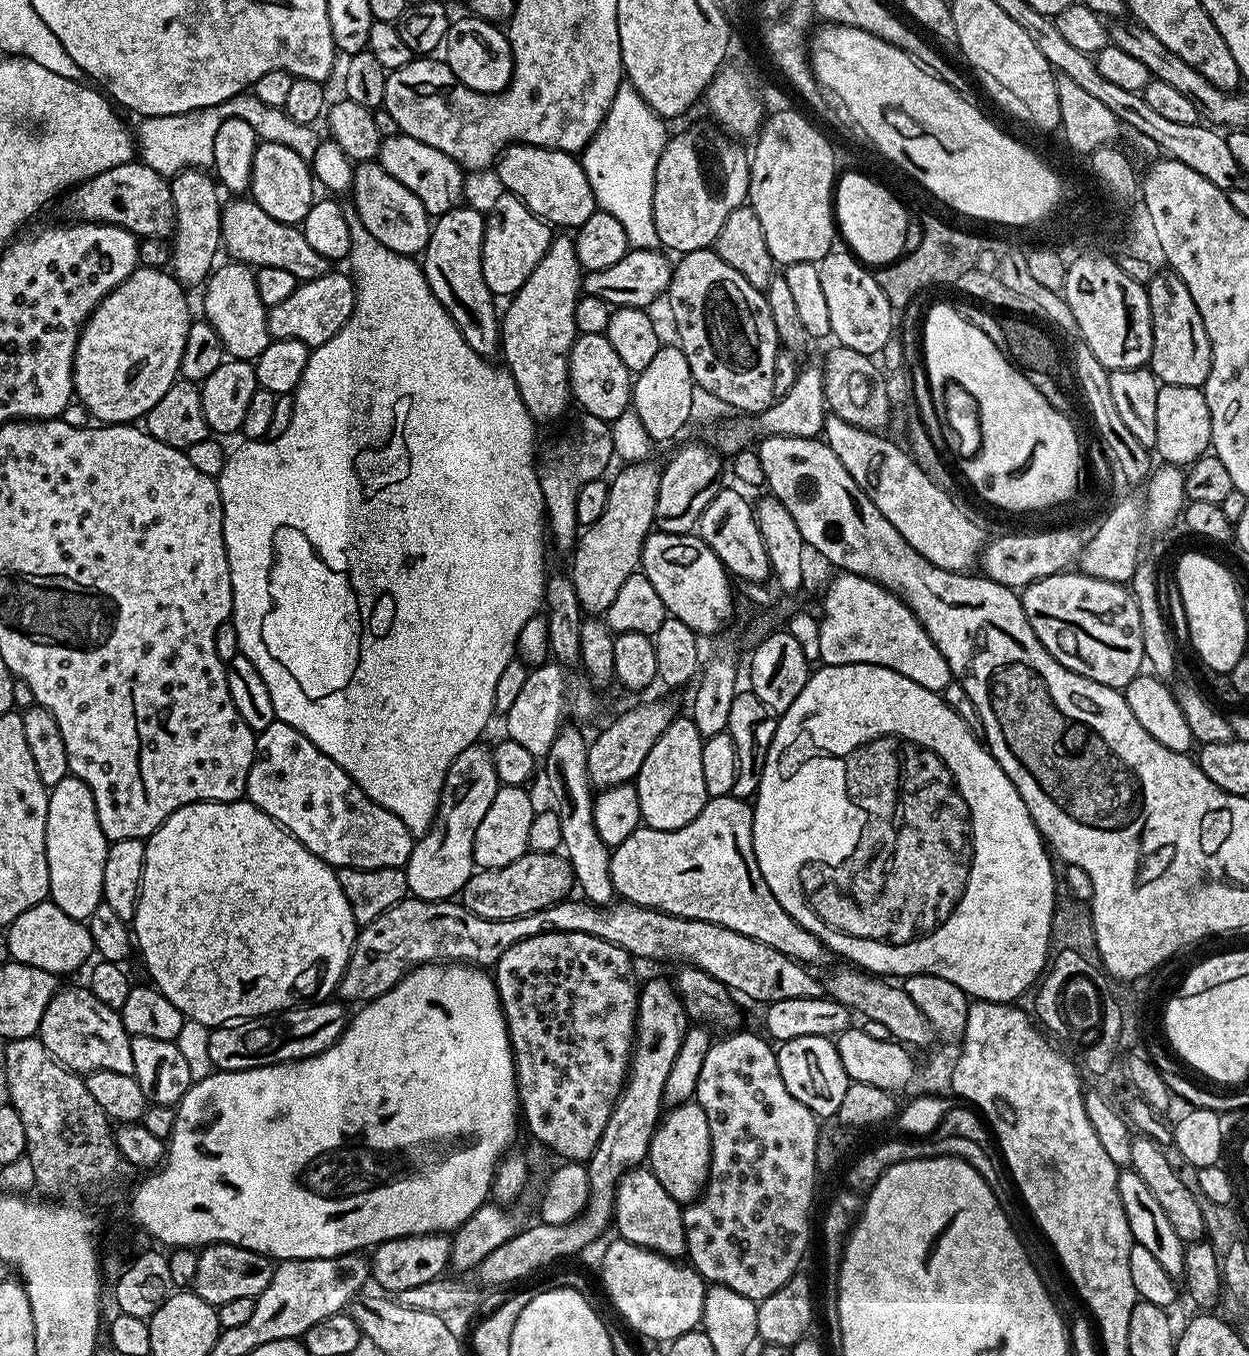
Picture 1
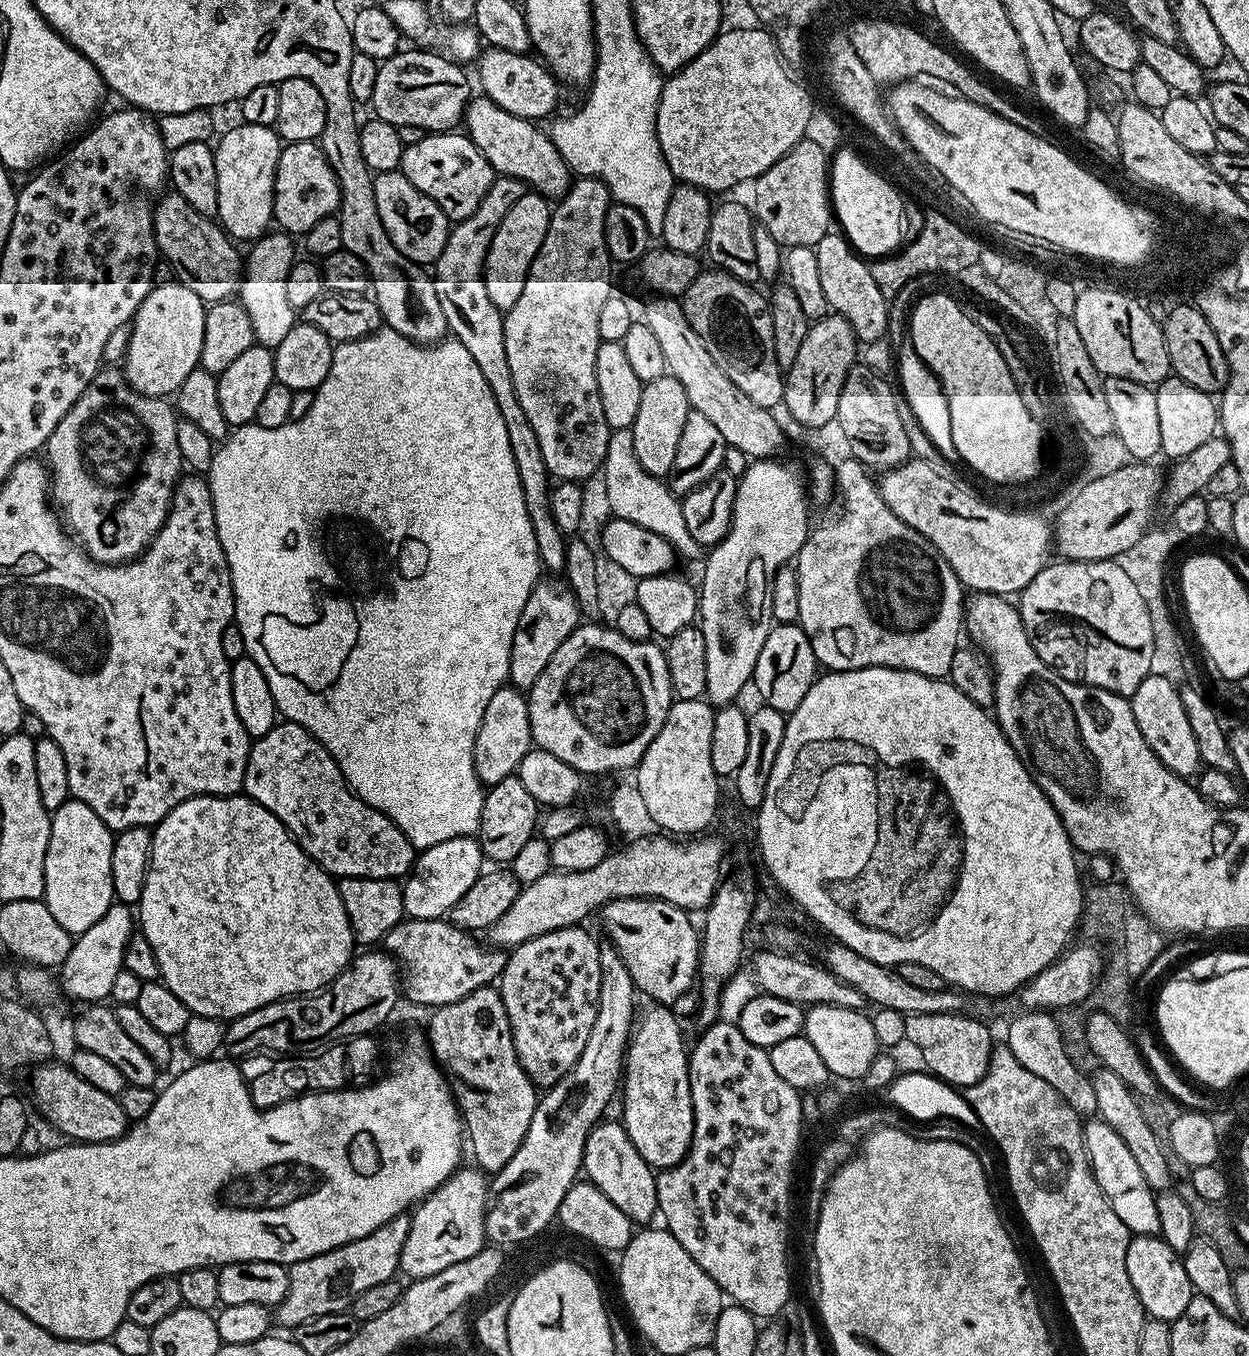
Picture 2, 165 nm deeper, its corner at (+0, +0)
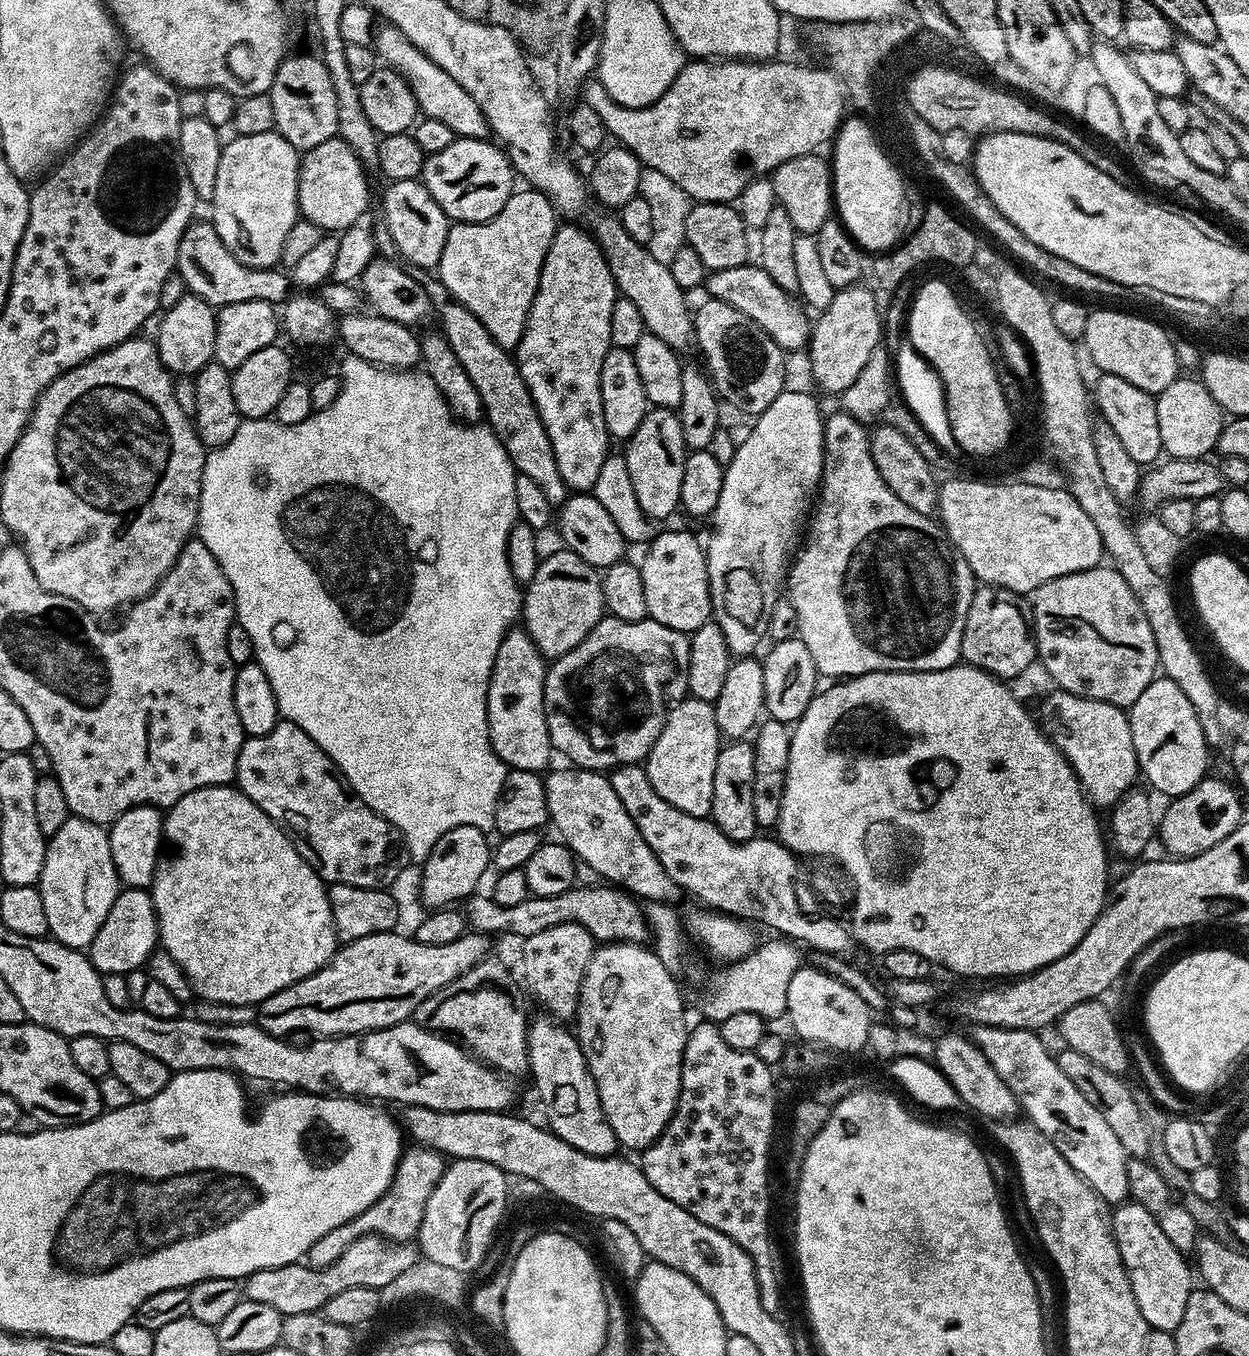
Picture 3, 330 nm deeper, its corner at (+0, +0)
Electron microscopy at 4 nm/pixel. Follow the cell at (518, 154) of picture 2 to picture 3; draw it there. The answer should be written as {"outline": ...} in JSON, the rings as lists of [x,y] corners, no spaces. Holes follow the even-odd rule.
{"outline":[[[391,26],[381,27],[374,37],[374,47],[377,57],[387,67],[399,72],[400,77],[412,88],[416,96],[416,107],[425,117],[446,122],[453,137],[489,139],[490,129],[478,102],[474,102],[474,98],[470,98],[470,94],[466,94],[466,90],[462,90],[462,86],[458,86],[458,82],[454,82],[454,78],[450,78],[442,66],[430,62],[430,58],[426,58],[426,54],[422,54],[422,50],[418,50],[418,46],[414,46],[414,42],[402,34],[402,30]]]}

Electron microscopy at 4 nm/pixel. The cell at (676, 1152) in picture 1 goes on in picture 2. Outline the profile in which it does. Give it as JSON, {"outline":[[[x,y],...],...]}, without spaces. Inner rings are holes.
{"outline":[[[655,1002],[647,1006],[648,1012],[641,1011],[635,1021],[624,1057],[622,1123],[630,1142],[634,1142],[634,1150],[642,1154],[651,1168],[663,1170],[682,1163],[692,1141],[694,1106],[688,1073],[690,1052],[686,1044],[684,1048],[684,1036],[672,1010]]]}

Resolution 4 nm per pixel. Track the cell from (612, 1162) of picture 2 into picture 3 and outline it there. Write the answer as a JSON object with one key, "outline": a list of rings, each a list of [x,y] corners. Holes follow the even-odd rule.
{"outline":[[[540,1014],[528,1026],[528,1072],[548,1115],[547,1127],[570,1146],[591,1156],[611,1156],[617,1151],[616,1135],[606,1122],[594,1074],[590,1074],[582,1046],[561,1021]]]}

